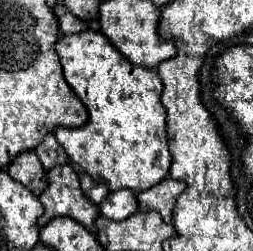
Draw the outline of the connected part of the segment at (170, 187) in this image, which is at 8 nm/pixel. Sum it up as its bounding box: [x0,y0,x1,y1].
[138,178,184,224]

